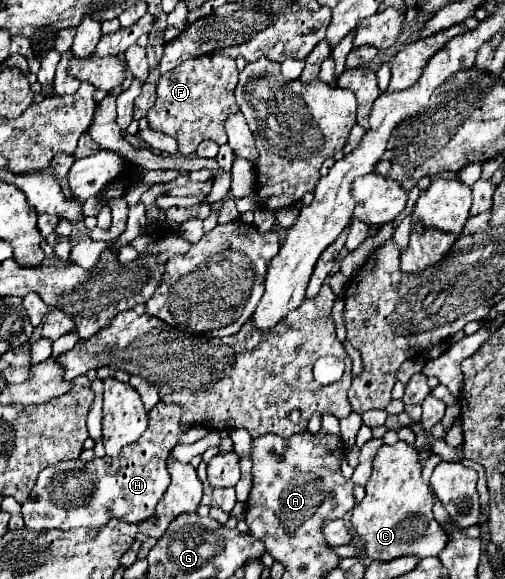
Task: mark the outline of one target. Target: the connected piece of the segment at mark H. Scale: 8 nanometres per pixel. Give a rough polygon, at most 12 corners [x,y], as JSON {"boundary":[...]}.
{"boundary":[[159,402],[117,458],[43,470],[23,502],[45,532],[143,522],[169,486],[181,406]]}

